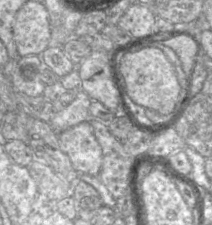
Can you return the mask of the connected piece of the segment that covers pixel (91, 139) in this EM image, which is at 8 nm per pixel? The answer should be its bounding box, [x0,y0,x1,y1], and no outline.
[58,121,102,175]

